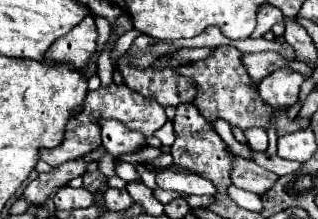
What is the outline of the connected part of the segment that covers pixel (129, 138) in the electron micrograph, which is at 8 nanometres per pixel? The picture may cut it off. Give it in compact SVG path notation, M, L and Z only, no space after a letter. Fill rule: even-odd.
M99 119L99 127L101 127L103 147L113 157L117 157L121 153L133 153L135 149L147 145L143 135L139 135L137 131L129 131L117 119Z

